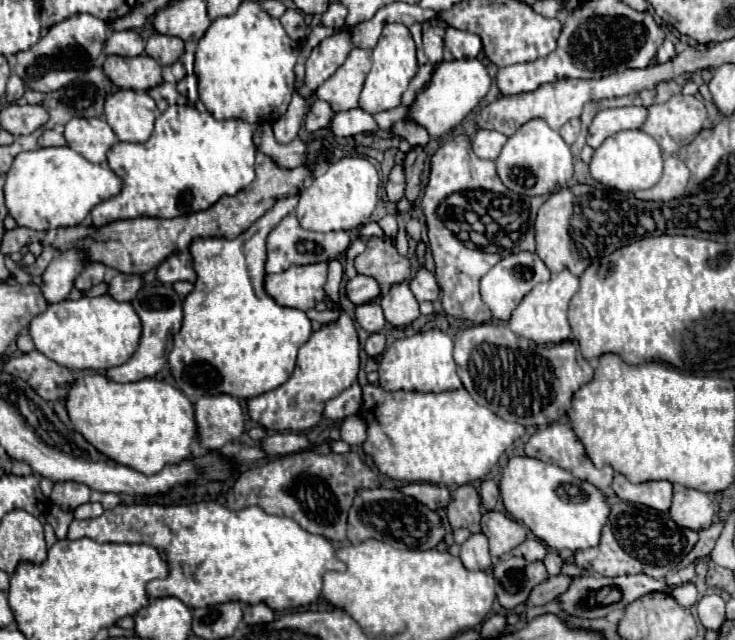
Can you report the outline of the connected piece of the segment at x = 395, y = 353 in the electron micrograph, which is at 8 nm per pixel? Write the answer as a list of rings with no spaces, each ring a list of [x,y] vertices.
[[[440,329],[420,331],[412,337],[394,341],[380,359],[380,387],[386,391],[418,391],[418,393],[442,393],[462,387],[452,357],[454,341]]]

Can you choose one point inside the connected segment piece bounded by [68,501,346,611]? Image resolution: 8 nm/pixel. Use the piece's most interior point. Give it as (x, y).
(215, 555)

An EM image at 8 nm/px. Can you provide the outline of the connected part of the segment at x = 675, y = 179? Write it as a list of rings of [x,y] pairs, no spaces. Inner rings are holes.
[[[670,155],[664,161],[662,179],[650,189],[636,191],[636,197],[644,201],[672,201],[684,193],[688,179],[690,179],[688,167],[678,157]]]

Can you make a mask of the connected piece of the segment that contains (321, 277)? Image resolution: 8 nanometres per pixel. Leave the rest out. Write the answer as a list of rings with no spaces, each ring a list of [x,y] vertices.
[[[326,263],[320,265],[292,265],[288,271],[278,273],[278,275],[266,275],[264,279],[264,289],[266,293],[282,307],[294,307],[308,311],[312,309],[318,301],[324,301],[324,281],[326,281]]]

